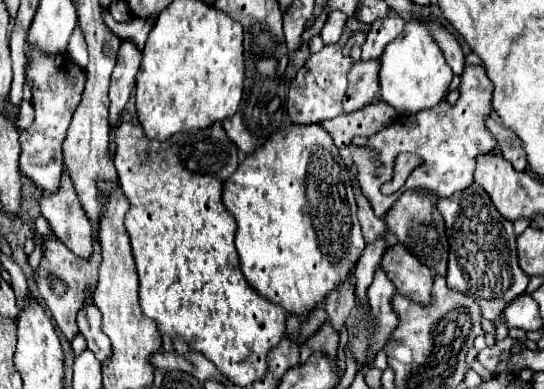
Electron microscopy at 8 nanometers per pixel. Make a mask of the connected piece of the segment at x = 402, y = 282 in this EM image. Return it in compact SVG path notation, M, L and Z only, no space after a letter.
M396 242L388 246L380 266L402 296L408 296L410 300L420 304L430 302L432 272L420 260L416 260L402 244Z

